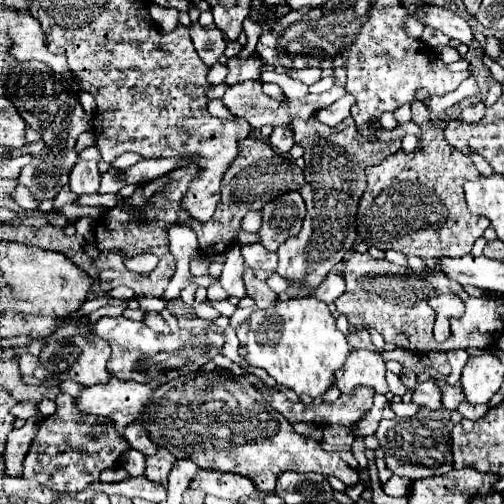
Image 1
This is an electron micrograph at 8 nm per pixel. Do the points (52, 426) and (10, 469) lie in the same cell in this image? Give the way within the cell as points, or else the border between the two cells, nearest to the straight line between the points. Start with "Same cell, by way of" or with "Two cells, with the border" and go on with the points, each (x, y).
Two cells, with the border (21, 477), (23, 472), (23, 461), (27, 453), (29, 452), (31, 443), (35, 440), (35, 437), (39, 432), (41, 421), (44, 418)

